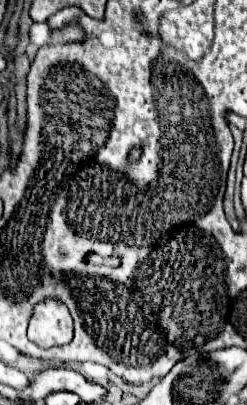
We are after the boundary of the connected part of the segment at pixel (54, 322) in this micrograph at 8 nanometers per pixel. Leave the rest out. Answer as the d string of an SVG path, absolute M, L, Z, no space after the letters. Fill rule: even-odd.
M44 300L34 308L28 338L40 348L64 346L72 340L72 316L58 300Z

